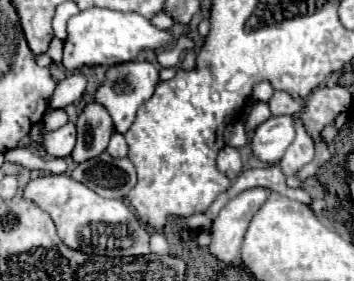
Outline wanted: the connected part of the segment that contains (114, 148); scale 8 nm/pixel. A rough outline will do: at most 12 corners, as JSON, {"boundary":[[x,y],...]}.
{"boundary":[[113,130],[107,152],[115,158],[127,156],[127,142]]}

